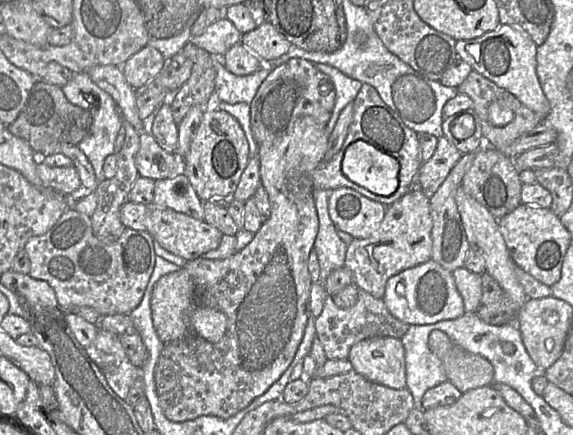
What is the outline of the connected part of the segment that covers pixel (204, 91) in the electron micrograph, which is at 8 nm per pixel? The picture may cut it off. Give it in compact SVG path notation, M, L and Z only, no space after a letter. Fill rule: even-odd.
M187 43L181 52L192 61L193 66L188 80L169 99L177 126L193 106L209 106L215 86L215 70L210 54L191 43Z

